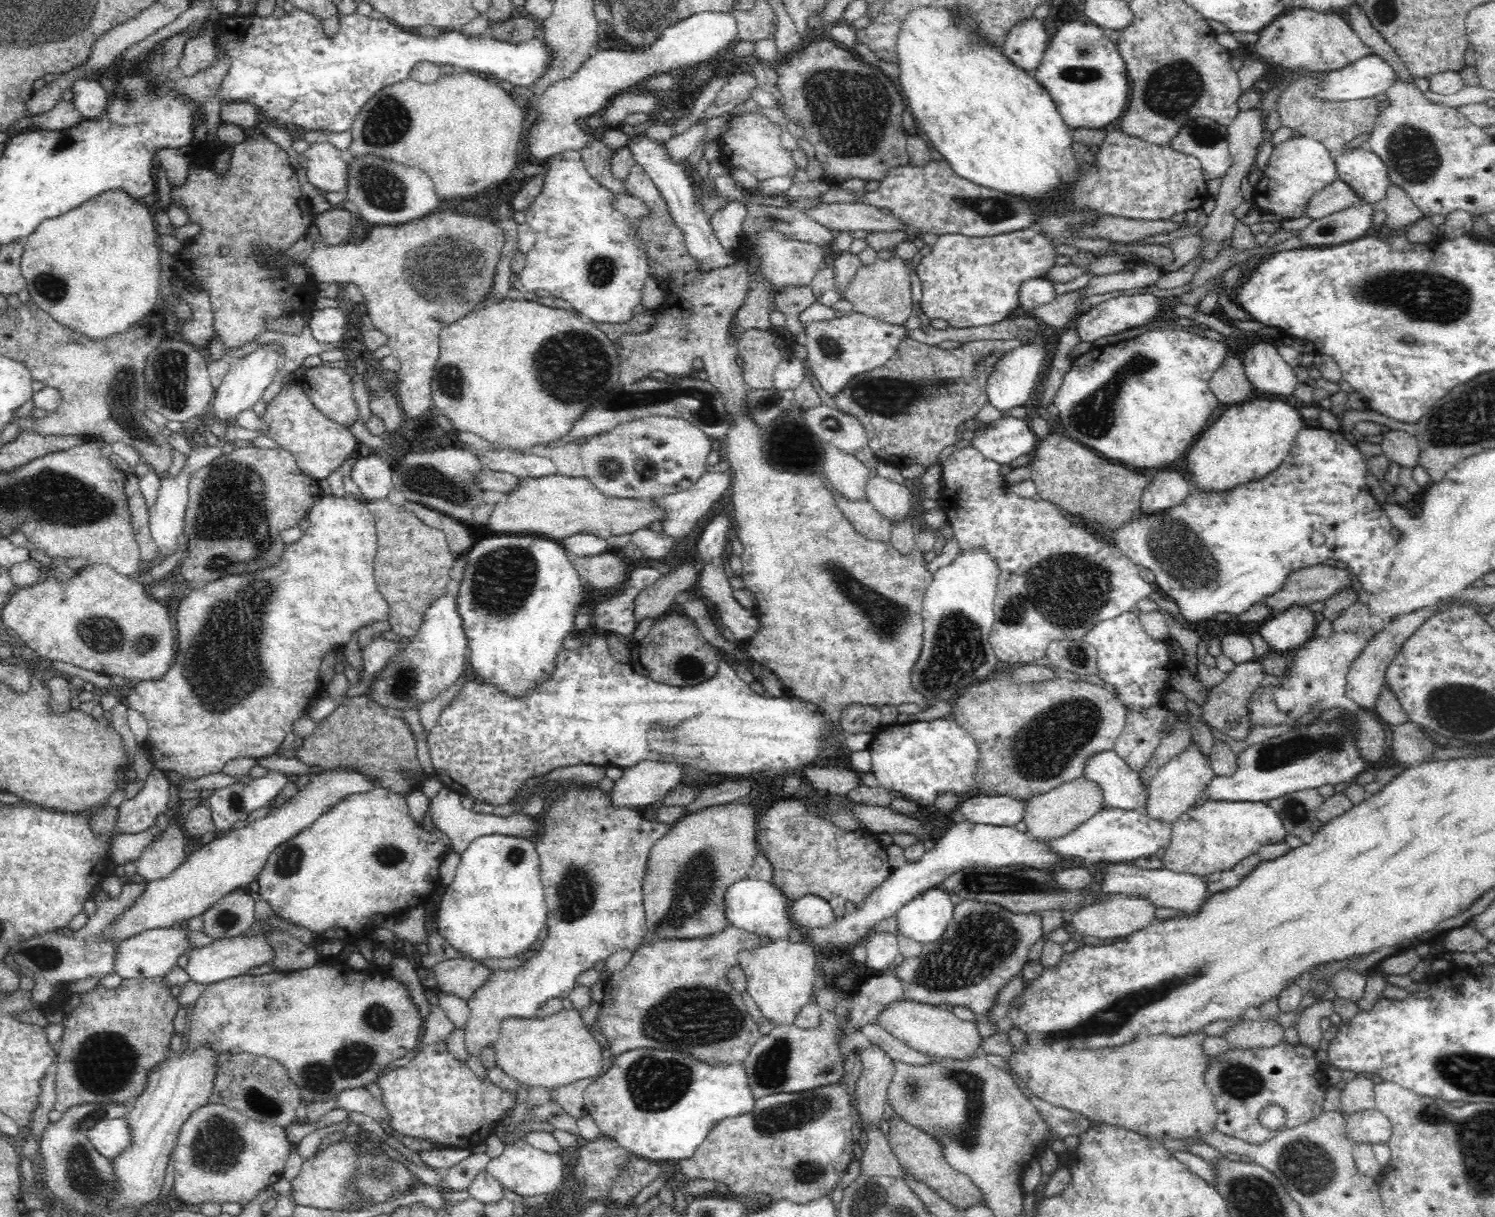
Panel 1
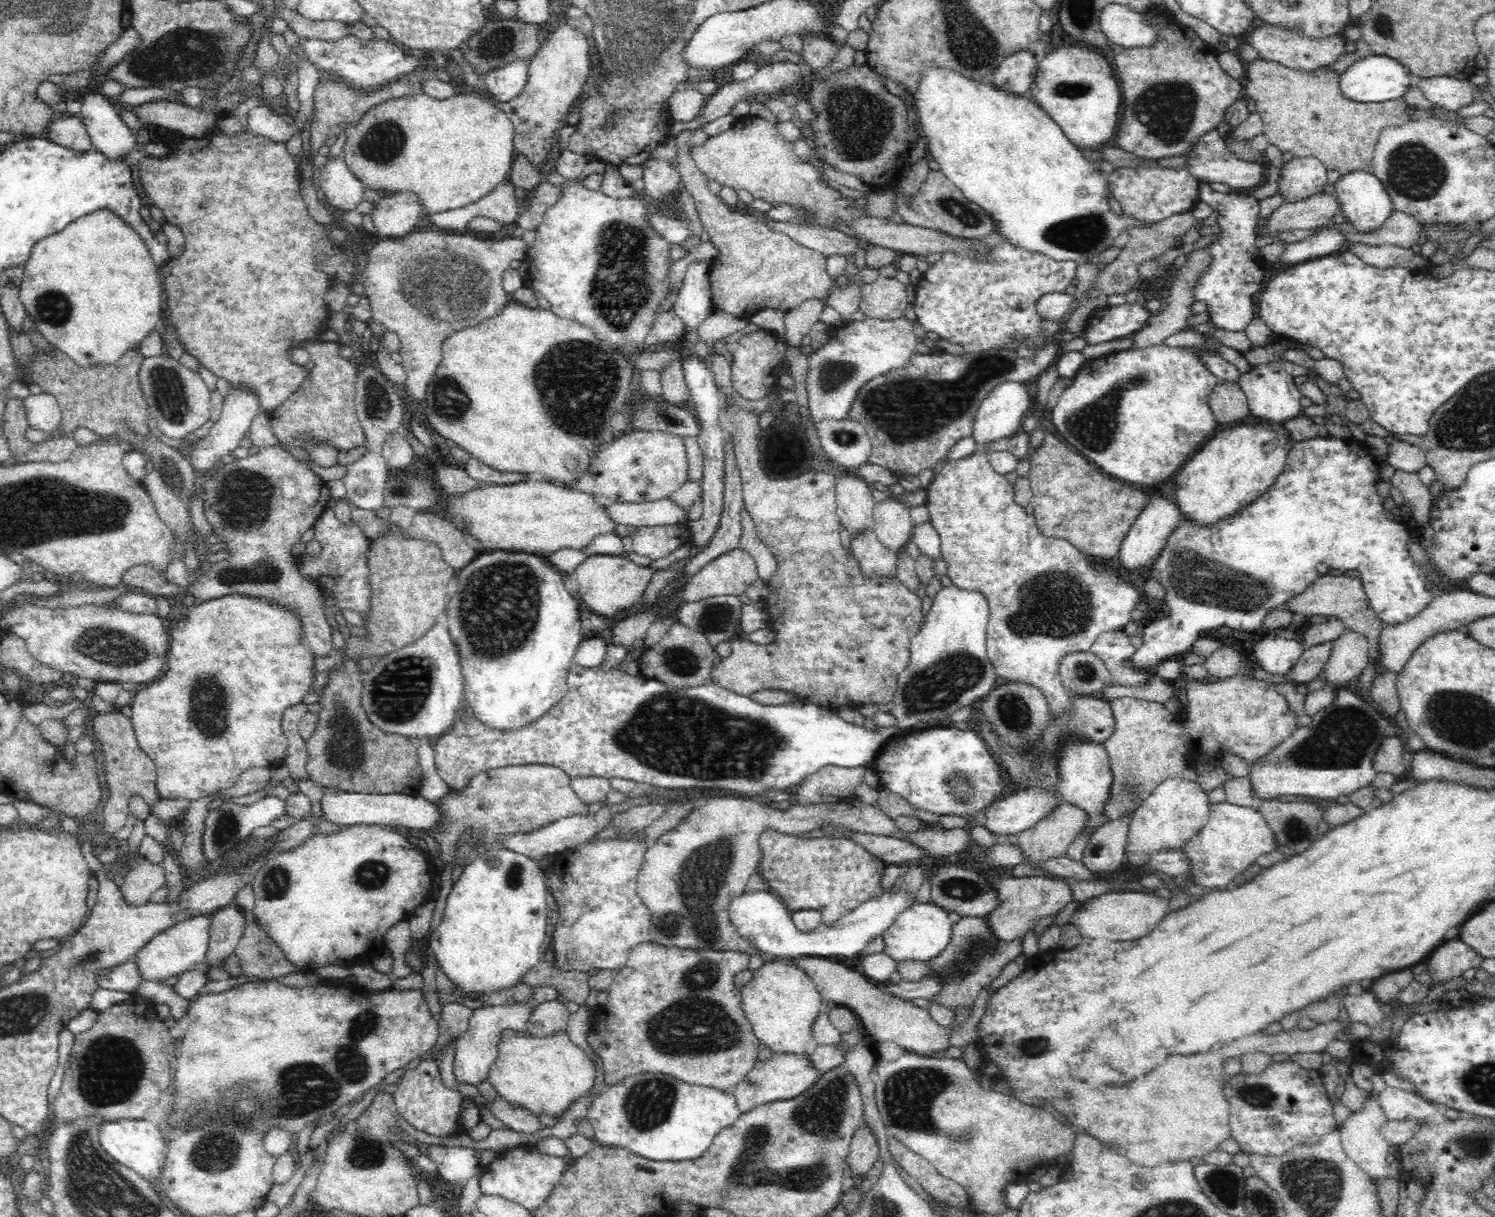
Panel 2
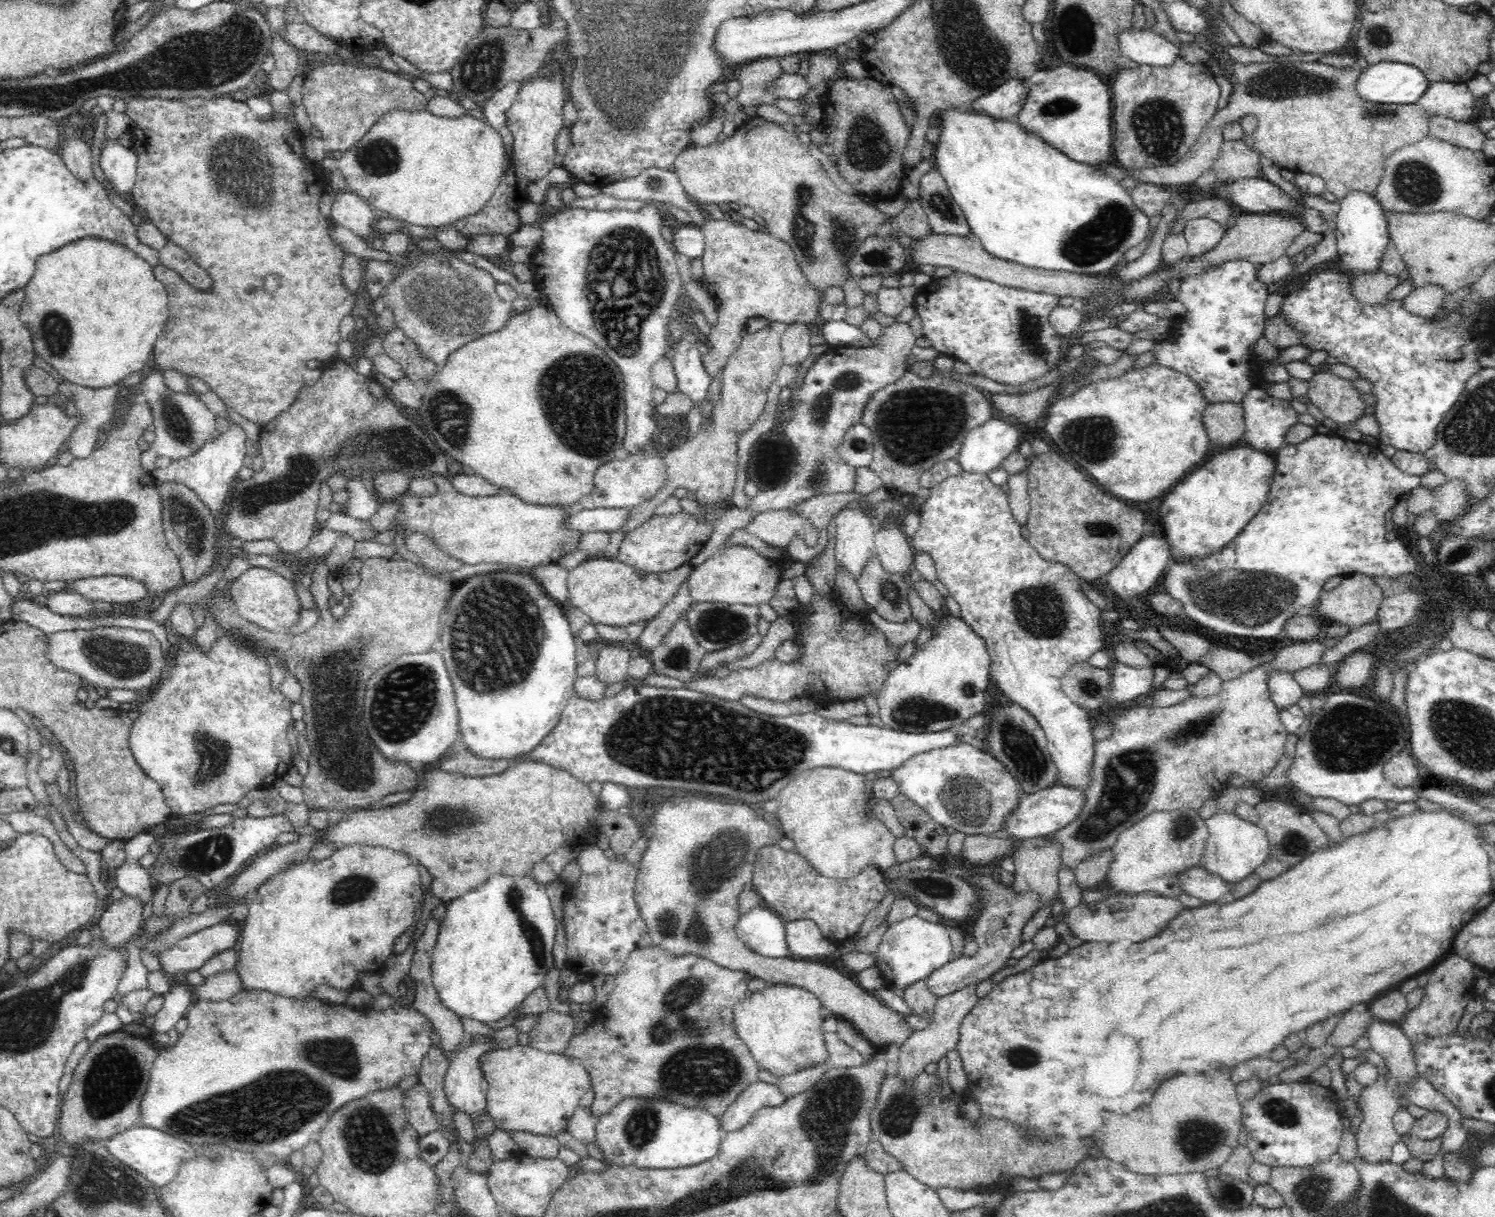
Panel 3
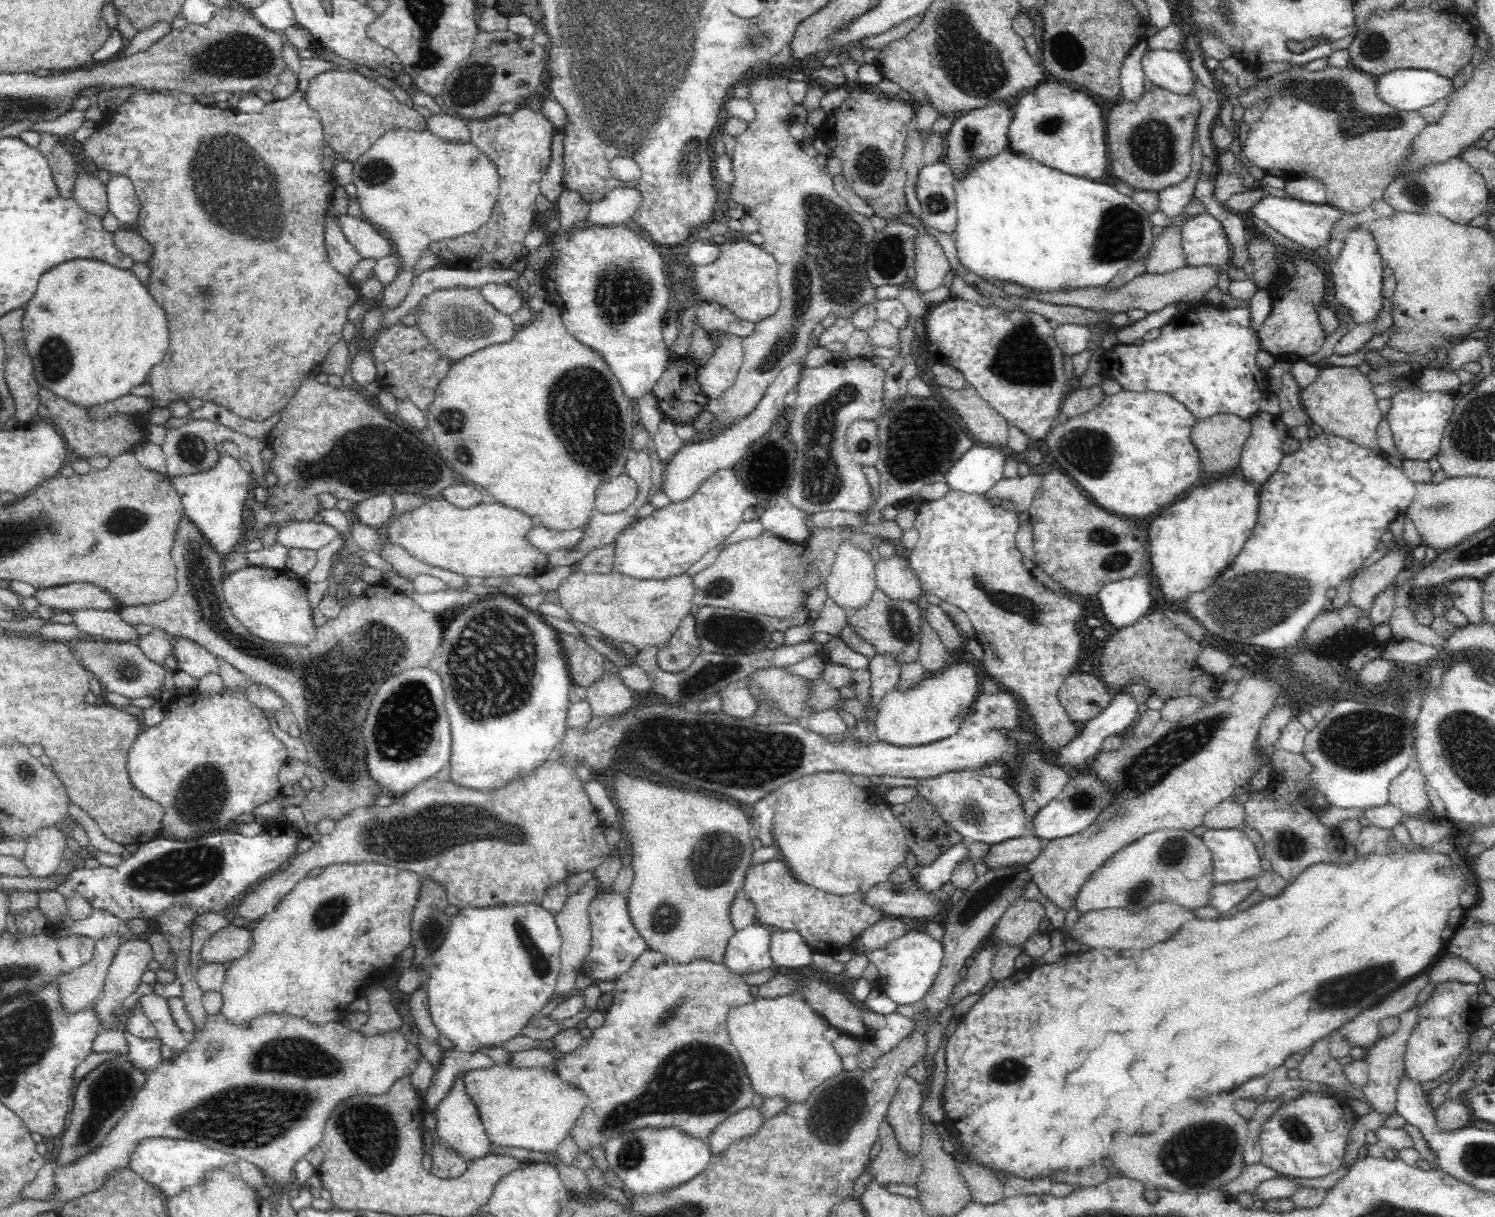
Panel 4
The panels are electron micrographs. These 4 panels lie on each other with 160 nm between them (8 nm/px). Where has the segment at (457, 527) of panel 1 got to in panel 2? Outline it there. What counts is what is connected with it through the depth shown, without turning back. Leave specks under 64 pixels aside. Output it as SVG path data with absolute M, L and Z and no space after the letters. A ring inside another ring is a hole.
M417 512L407 534L436 542L443 550L444 560L456 571L470 564L479 551L469 534L456 528L451 520L436 514Z

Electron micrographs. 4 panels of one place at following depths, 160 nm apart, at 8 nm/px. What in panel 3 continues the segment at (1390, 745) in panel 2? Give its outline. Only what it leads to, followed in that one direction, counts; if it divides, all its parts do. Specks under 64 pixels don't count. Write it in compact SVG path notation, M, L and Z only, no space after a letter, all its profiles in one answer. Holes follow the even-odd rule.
M1409 750L1394 753L1383 766L1385 779L1397 788L1421 786L1416 770L1416 759Z

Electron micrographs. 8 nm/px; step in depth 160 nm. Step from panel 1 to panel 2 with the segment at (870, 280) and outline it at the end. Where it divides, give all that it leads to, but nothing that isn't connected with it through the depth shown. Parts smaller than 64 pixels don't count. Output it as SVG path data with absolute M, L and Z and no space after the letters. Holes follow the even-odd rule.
M878 275L870 284L862 284L859 311L880 321L892 321L904 317L908 308L907 285L898 278Z

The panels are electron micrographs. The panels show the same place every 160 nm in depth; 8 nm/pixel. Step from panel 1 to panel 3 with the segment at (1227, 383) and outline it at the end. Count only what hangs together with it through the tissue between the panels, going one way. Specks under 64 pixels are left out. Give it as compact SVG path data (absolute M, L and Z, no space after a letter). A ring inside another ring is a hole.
M1238 401L1208 403L1202 420L1211 449L1218 450L1220 447L1235 445L1245 436L1243 406Z

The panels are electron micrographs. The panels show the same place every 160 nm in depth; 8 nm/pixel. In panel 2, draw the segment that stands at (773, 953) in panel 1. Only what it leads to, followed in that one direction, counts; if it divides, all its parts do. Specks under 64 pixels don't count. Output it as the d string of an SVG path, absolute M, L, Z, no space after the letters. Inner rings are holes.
M766 957L758 970L750 971L749 979L740 989L745 1014L760 1043L770 1047L770 1052L794 1051L802 1054L815 1045L812 1024L821 1011L821 995L794 957Z

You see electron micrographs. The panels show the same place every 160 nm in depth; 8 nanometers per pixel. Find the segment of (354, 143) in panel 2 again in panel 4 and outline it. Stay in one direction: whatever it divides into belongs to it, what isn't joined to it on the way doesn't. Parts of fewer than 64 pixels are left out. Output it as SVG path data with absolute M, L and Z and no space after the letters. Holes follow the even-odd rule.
M410 127L389 128L376 139L353 163L347 166L337 164L337 175L356 185L357 195L363 216L382 226L389 234L392 251L400 255L400 268L396 278L381 292L381 301L387 310L394 310L404 302L410 286L413 284L414 266L424 250L428 250L430 241L474 232L488 219L500 192L500 176L496 161L482 151L472 139L452 141L440 137L432 130L410 129Z

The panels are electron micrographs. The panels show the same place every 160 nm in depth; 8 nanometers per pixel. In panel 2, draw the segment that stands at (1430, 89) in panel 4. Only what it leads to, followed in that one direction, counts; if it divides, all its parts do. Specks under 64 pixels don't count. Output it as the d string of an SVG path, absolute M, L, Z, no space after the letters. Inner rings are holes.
M1371 54L1362 60L1356 60L1354 64L1350 64L1344 70L1338 80L1338 88L1342 97L1350 101L1366 104L1380 103L1403 98L1404 94L1408 92L1408 88L1415 84L1415 81L1408 70L1396 60L1389 58L1389 56Z

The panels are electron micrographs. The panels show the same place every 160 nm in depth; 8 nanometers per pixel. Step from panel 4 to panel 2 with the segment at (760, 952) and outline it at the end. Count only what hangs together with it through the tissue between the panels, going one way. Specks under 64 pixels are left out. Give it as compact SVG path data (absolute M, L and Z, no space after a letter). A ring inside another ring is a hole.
M906 881L900 886L890 887L883 890L879 895L870 897L869 899L860 901L860 904L856 905L856 908L850 909L844 916L841 916L838 920L828 923L820 923L816 928L813 928L811 932L805 933L798 930L796 923L792 920L792 915L786 903L780 900L778 895L770 890L756 889L755 891L744 891L738 896L732 899L729 906L729 919L735 926L738 936L745 939L758 949L762 954L774 957L824 957L824 958L840 958L840 956L859 955L870 940L882 935L882 932L887 928L890 928L894 924L896 918L900 916L900 913L904 910L908 910L912 904L916 902L916 893L914 891L908 891L908 885Z

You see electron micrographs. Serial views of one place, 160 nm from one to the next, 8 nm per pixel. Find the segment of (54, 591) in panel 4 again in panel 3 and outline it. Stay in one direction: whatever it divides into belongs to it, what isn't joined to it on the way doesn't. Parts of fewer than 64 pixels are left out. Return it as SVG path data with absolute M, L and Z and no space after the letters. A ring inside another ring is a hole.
M110 575L68 582L66 589L78 592L87 600L100 600L114 605L135 602L149 596L149 590L140 580L126 576Z

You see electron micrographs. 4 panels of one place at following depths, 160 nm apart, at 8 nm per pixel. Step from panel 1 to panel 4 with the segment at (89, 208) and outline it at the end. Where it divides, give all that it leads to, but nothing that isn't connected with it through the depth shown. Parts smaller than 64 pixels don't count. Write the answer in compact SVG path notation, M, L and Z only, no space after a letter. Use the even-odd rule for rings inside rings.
M72 257L44 271L38 280L36 292L33 292L32 298L25 304L22 331L26 350L29 352L34 365L38 386L50 389L68 401L84 408L98 403L104 404L116 397L128 395L134 386L148 382L152 365L155 365L164 356L170 338L166 310L160 301L156 301L147 285L140 281L140 277L132 269L118 267L118 265L108 263L104 259L96 259L96 257Z

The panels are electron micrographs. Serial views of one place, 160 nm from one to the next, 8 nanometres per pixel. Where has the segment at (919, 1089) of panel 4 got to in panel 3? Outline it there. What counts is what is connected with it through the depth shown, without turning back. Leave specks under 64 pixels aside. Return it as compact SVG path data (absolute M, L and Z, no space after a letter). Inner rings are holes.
M968 985L959 992L949 996L937 998L934 1002L934 1018L929 1026L922 1031L916 1032L906 1043L900 1047L898 1059L898 1074L902 1079L918 1076L929 1063L938 1063L947 1052L955 1051L960 1044L960 1028L966 1015L978 1004L976 985Z

